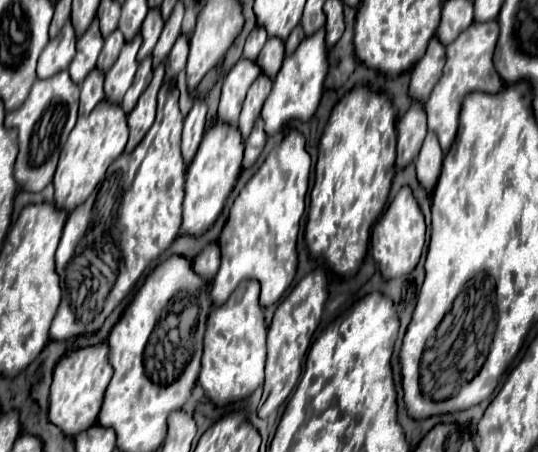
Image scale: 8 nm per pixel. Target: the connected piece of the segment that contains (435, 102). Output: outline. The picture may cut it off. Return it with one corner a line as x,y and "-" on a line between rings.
485,21
485,23
473,23
469,29
465,29
451,45
447,45
447,63
443,69
443,75
435,89
431,91
431,97
425,103
427,111
427,125
431,131
437,133
443,153
449,151
459,123
459,109
461,101
471,91
483,91
483,93
497,93
503,87
503,79
497,75
493,67
493,49
497,43
499,25
497,21

